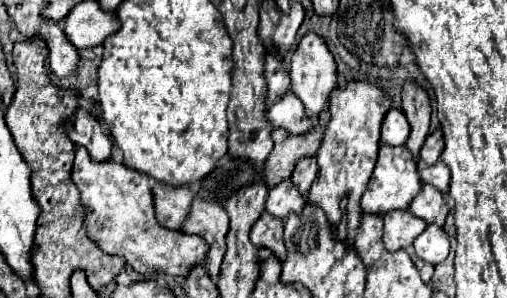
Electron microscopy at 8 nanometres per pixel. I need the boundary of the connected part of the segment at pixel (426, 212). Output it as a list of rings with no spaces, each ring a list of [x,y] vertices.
[[[428,184],[422,186],[420,194],[412,200],[408,210],[414,216],[426,220],[428,224],[436,224],[436,226],[444,226],[444,220],[448,214],[448,206],[446,206],[442,192],[438,192],[436,188],[432,188]]]

